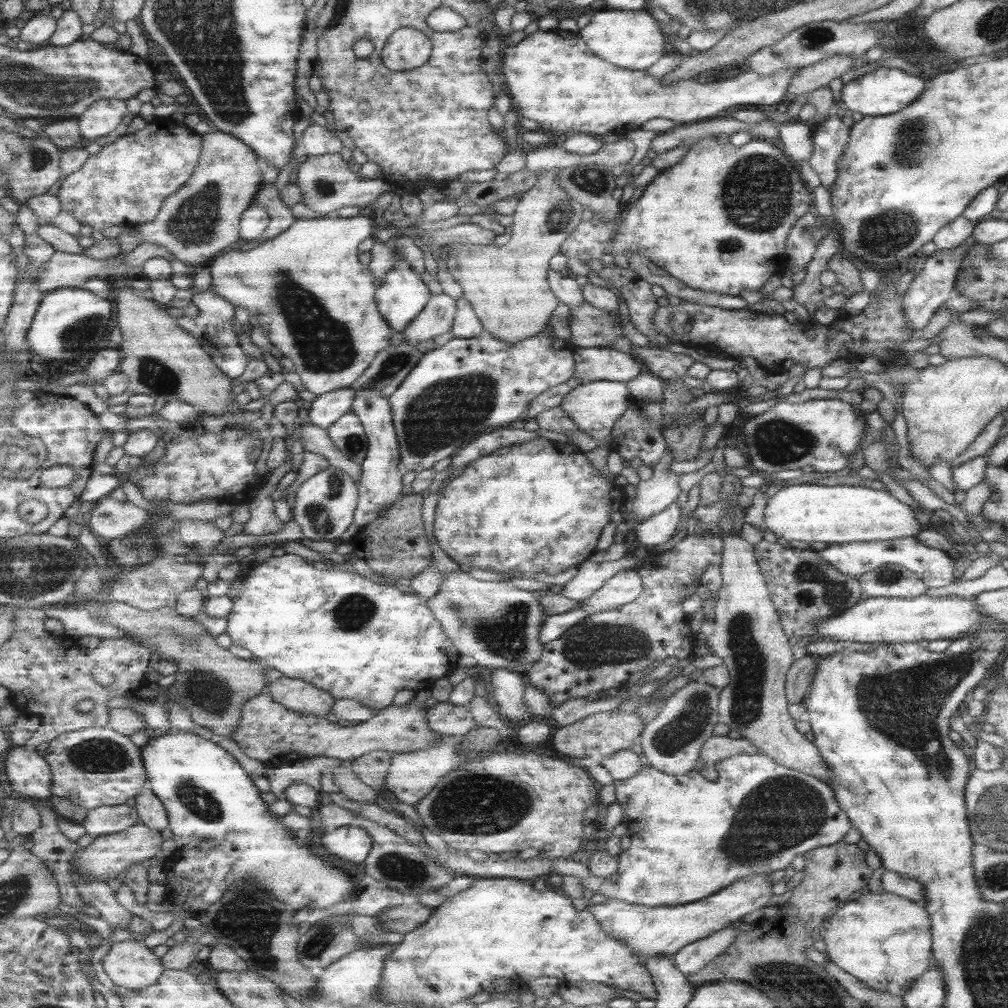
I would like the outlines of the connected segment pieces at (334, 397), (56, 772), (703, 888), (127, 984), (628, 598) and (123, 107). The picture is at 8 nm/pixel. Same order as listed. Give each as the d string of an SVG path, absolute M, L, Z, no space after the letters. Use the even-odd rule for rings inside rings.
M348 387L319 395L312 398L313 406L308 416L316 426L329 427L335 426L343 416L353 411L357 394L355 389Z
M110 726L83 728L59 736L44 751L53 768L53 794L86 810L119 806L149 788L143 747Z
M740 753L736 756L716 761L715 768L718 771L716 780L708 780L700 773L704 768L704 761L698 759L694 768L683 775L672 776L662 772L660 769L652 768L650 765L643 765L640 772L626 780L614 782L616 788L616 803L619 803L623 810L622 821L628 826L627 836L630 837L631 844L628 849L622 851L618 859L617 873L618 879L612 881L610 878L603 879L590 875L581 878L580 882L585 888L586 894L602 894L608 900L621 900L628 904L639 904L646 907L675 907L677 904L688 904L697 900L702 900L707 896L717 893L720 889L730 886L733 882L746 878L751 874L769 874L776 870L785 870L790 866L792 860L798 855L821 846L830 846L838 841L842 841L844 835L852 828L850 819L839 807L834 791L828 783L819 781L816 777L786 768L784 765L776 764L775 760L763 754Z
M146 937L116 942L104 958L105 972L117 987L144 991L159 983L167 971L163 958L148 948Z
M623 570L606 580L590 598L582 600L583 609L590 615L614 610L633 602L642 594L642 578L637 570Z
M102 100L92 106L86 115L78 118L82 134L89 142L99 136L114 132L128 114L128 102L124 100Z

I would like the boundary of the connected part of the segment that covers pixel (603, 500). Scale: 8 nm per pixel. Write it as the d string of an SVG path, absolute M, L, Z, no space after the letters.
M538 437L530 442L520 444L520 446L510 446L510 448L500 448L484 458L478 458L472 466L466 466L466 474L462 474L456 480L450 480L443 485L440 491L440 500L437 505L437 513L435 516L435 537L439 547L446 552L452 559L456 560L460 565L474 564L474 568L480 570L492 570L492 572L500 572L506 574L506 577L532 579L533 575L543 573L544 575L556 576L564 570L576 567L584 563L596 552L596 545L600 539L600 532L611 522L611 516L615 512L621 512L627 495L623 486L617 485L613 481L606 481L605 477L589 463L586 454L576 447L576 445L561 443L560 441L550 441L544 437Z

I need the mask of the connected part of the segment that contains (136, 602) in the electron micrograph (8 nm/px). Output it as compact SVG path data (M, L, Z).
M165 555L150 564L136 568L136 570L121 573L111 594L116 601L135 606L140 610L160 610L167 606L174 608L186 590L199 585L202 574L204 574L204 567L199 561L192 560L189 563L180 563L176 561L176 556Z

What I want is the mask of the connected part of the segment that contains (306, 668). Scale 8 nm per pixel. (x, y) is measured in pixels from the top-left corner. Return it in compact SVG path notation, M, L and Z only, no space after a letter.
M286 553L284 556L269 558L250 572L247 578L239 579L246 580L244 587L238 593L236 592L233 598L232 593L229 592L230 598L234 600L234 610L228 617L227 633L233 638L235 644L247 648L253 653L255 659L267 663L270 669L278 670L286 677L307 680L310 684L315 684L318 688L331 692L337 700L357 700L364 706L369 706L378 712L384 711L394 704L398 692L406 689L419 692L422 686L426 688L440 678L447 678L460 665L463 658L456 643L451 639L451 636L448 636L428 600L416 596L416 594L408 594L395 586L376 584L366 576L360 576L356 571L340 570L335 566L327 570L320 570L314 566L314 562L302 558L298 554Z

